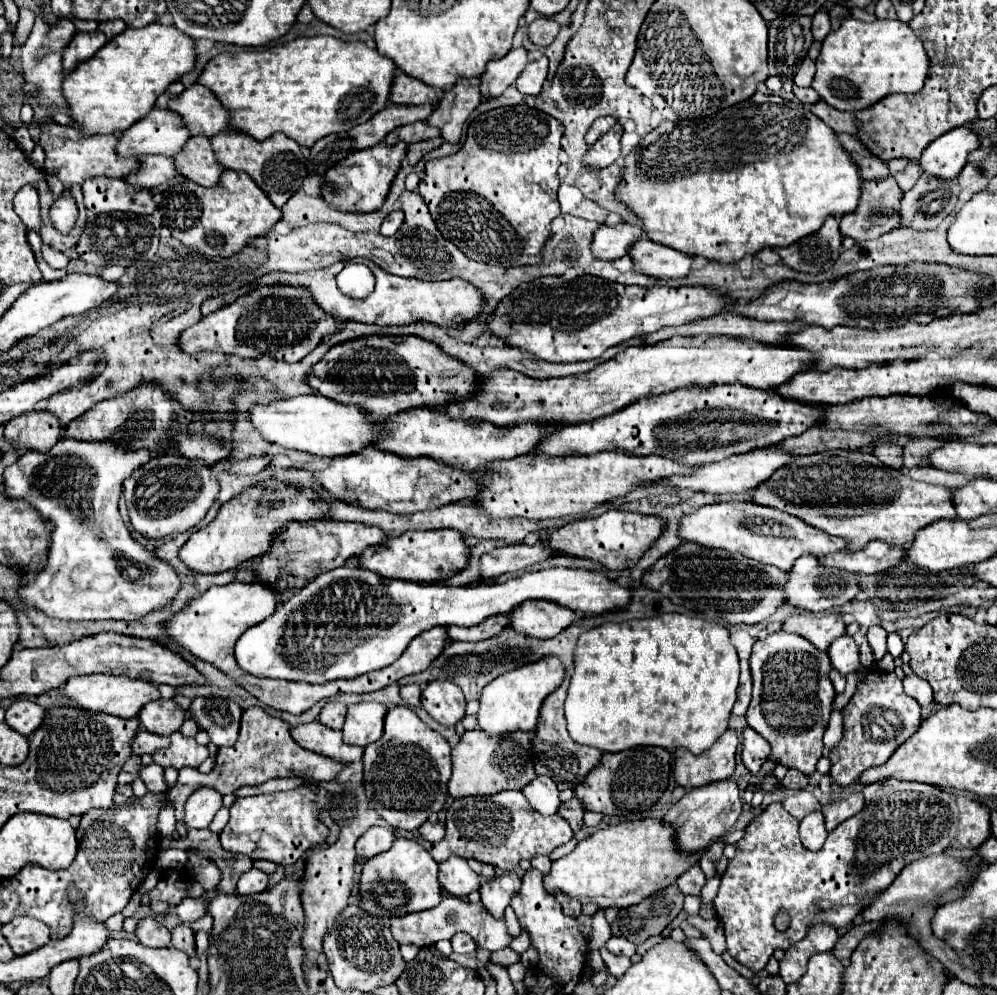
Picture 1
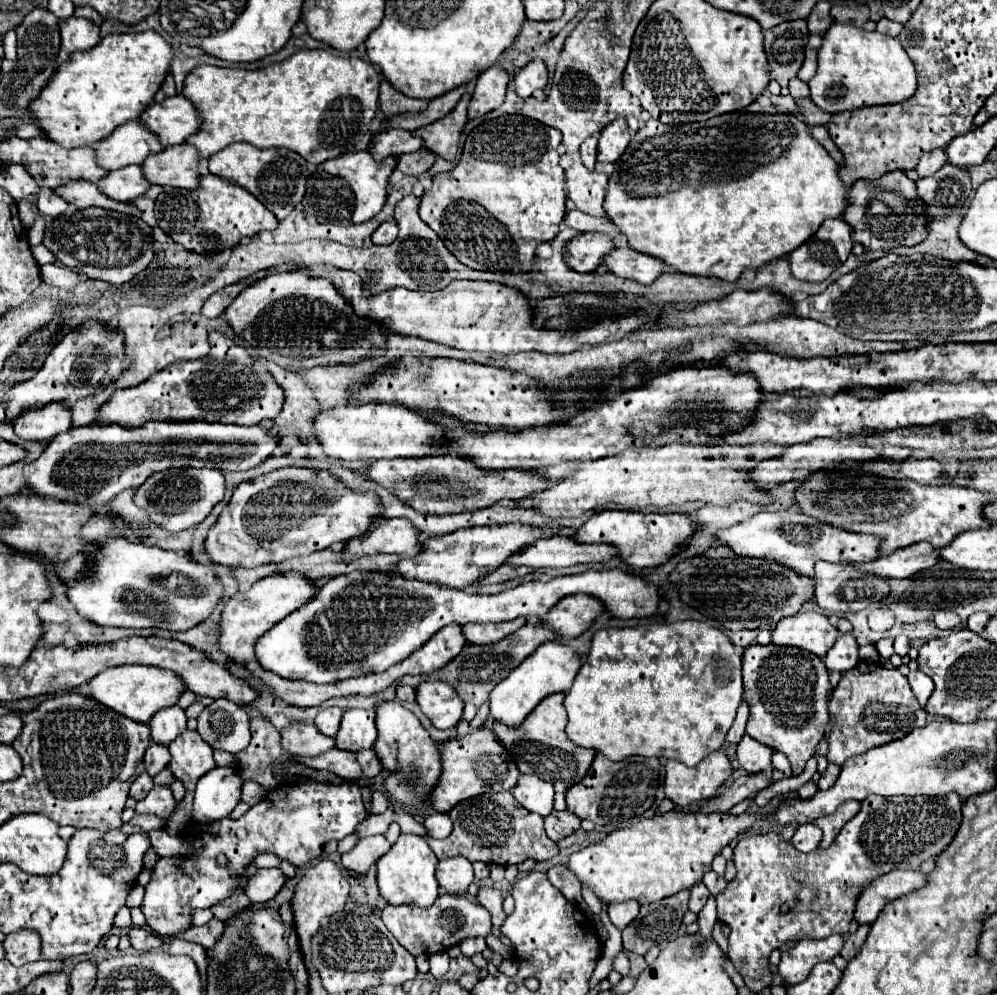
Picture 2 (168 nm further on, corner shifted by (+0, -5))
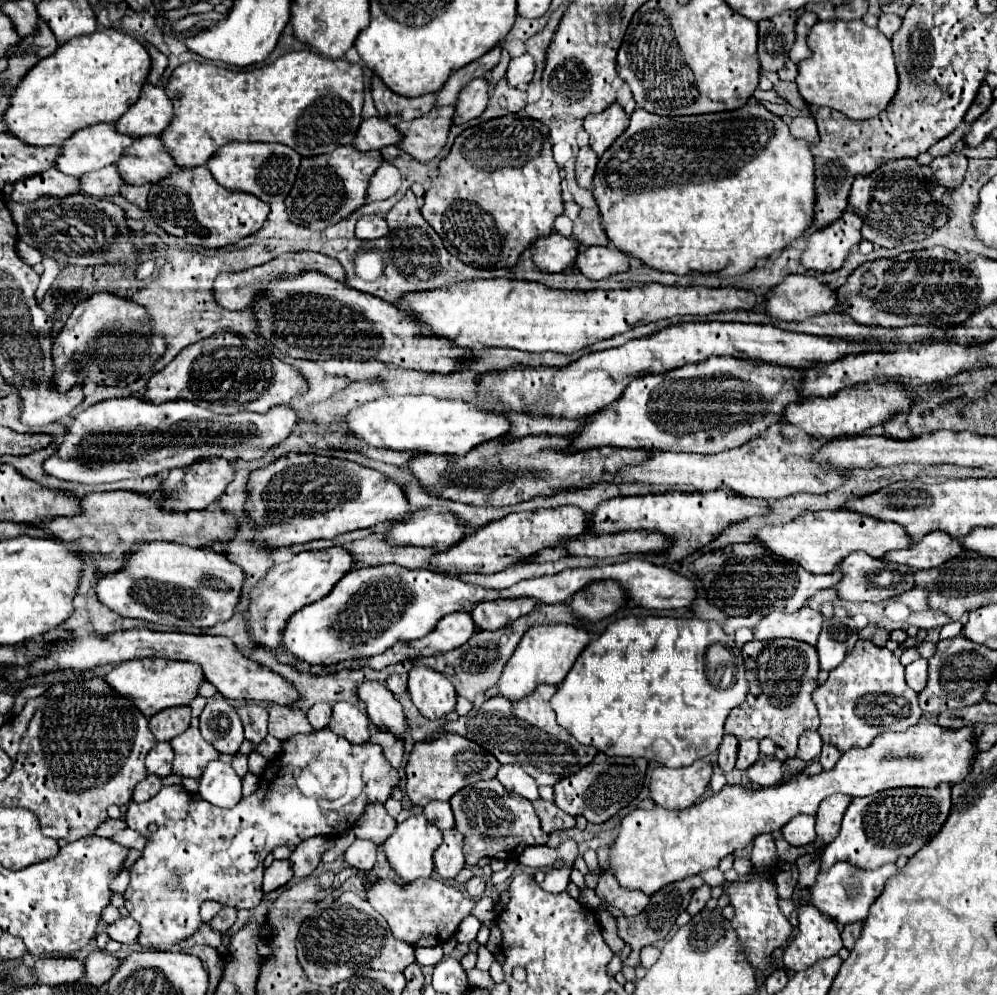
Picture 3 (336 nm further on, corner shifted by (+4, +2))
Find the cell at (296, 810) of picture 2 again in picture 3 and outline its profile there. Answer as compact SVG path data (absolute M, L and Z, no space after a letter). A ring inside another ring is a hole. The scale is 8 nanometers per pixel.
M322 728L314 734L298 734L292 738L282 740L282 752L268 762L266 770L260 774L262 780L258 790L250 796L244 796L232 810L224 810L218 806L208 804L198 793L190 794L182 784L178 786L164 786L152 800L136 804L130 802L128 812L124 816L128 828L138 830L148 842L134 862L128 868L130 882L124 890L124 906L128 908L130 916L140 924L138 944L142 948L154 948L168 952L174 944L190 938L200 926L200 904L204 900L222 902L222 906L240 908L254 908L260 904L262 892L262 876L264 876L264 858L276 846L290 846L296 848L300 842L312 836L342 836L350 828L354 828L356 820L362 816L366 804L384 804L392 790L400 786L398 770L390 766L384 758L382 748L372 742L364 744L350 744L346 738ZM322 766L322 768L314 768ZM302 772L308 774L306 782L314 782L314 786L300 786ZM308 790L308 792L306 792ZM192 803L192 809L191 808ZM148 824L158 824L156 832L148 832ZM250 832L248 844L242 844L246 838L244 834ZM240 838L240 840L238 840ZM250 846L250 852L244 850Z

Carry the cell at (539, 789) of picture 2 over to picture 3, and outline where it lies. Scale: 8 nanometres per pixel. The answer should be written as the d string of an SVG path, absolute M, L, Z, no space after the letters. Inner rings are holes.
M504 764L504 766L500 766L496 778L504 784L504 788L506 788L508 792L516 792L516 794L528 798L530 802L534 802L534 800L540 798L540 796L538 796L538 786L536 786L536 782L532 780L532 776L528 776L528 774L522 770L522 766Z

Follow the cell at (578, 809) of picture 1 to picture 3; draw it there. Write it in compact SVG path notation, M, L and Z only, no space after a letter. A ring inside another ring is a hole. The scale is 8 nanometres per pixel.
M536 800L532 802L536 808L536 814L540 816L542 822L542 830L546 834L552 834L556 830L566 830L566 828L574 828L576 820L574 816L568 816L566 812L562 812L554 802L546 802L546 800Z

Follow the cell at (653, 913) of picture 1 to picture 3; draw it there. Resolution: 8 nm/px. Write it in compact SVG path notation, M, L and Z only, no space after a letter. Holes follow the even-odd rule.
M690 876L690 878L684 878L684 880L678 880L678 882L672 882L668 886L662 886L658 892L652 894L650 898L650 904L642 910L642 914L638 916L632 916L632 918L618 918L618 936L632 946L632 952L630 956L622 962L622 966L632 966L636 968L640 964L638 960L638 952L642 946L650 946L650 944L660 944L662 940L668 938L670 930L674 928L674 922L676 918L688 908L688 902L692 898L692 892L696 888L700 888L704 884L704 880L700 876Z

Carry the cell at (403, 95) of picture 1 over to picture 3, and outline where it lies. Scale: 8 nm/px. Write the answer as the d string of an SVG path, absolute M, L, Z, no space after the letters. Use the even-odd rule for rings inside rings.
M372 76L372 98L380 118L388 120L392 126L396 126L402 120L420 118L422 114L430 112L436 104L436 94L426 94L418 98L398 96L390 88L386 88L386 84L378 76Z

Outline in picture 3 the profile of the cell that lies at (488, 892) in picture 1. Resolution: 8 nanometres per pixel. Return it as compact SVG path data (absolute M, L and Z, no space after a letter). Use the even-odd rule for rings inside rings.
M478 876L470 878L464 886L466 886L466 892L468 892L472 898L480 898L480 896L484 894L484 888L486 888L484 880L482 880L482 878L478 878Z

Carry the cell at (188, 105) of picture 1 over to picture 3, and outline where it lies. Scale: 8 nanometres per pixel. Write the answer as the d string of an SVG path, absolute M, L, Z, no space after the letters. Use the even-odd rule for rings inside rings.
M144 84L140 98L134 106L126 110L126 114L114 124L120 134L128 136L160 136L162 130L172 120L172 102L166 98L164 88Z

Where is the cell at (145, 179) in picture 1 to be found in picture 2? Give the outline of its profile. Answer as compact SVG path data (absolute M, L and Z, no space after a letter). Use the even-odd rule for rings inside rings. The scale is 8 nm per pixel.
M128 165L116 171L110 171L100 183L102 191L116 201L134 201L150 189L150 181L146 179L142 165Z

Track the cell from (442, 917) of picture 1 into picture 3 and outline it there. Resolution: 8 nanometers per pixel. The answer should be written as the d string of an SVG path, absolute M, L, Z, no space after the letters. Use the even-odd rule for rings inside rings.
M418 878L408 884L378 880L368 888L366 900L380 916L384 916L394 938L406 940L412 946L438 946L452 938L460 922L470 914L474 906L474 900L466 898L460 890L432 878Z

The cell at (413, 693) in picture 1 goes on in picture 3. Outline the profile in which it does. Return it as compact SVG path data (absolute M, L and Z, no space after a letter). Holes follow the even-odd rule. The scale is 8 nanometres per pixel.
M390 676L390 678L386 680L386 686L390 688L390 692L392 692L396 698L400 698L400 696L406 692L406 682L404 682L400 676Z

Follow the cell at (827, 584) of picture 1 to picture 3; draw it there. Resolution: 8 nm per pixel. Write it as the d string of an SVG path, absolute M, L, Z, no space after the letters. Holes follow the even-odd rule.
M862 552L850 554L838 568L844 570L842 582L836 586L840 598L850 600L850 602L884 602L888 598L894 598L906 590L912 590L914 584L914 568L894 564L894 562L884 562L878 558L872 558Z

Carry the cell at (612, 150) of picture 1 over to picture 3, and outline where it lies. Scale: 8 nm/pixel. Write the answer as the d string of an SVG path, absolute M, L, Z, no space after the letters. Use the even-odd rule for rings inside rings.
M614 102L608 110L600 114L588 114L584 118L584 130L590 136L590 148L602 156L604 150L610 148L610 144L628 128L628 116L624 108Z

